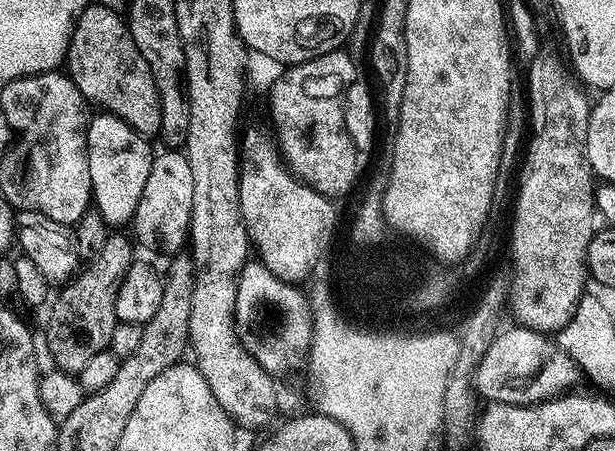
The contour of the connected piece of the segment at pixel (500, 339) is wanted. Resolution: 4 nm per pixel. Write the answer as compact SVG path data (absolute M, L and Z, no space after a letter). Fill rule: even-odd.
M516 325L514 329L505 332L503 330L491 339L479 367L473 373L473 385L480 399L490 400L492 403L507 402L510 406L534 406L566 395L574 387L571 385L581 378L579 365L563 351L563 347L554 337L538 330L529 330L525 326Z

